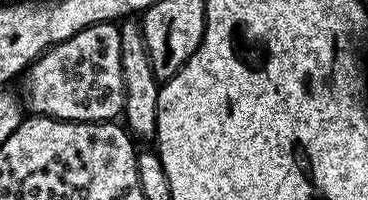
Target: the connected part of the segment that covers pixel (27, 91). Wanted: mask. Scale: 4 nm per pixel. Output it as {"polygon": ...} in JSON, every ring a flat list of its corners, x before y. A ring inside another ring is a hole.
{"polygon":[[103,21,77,31,27,66,22,81,21,97,32,114,58,121,115,121,123,112,125,99,119,25]]}

